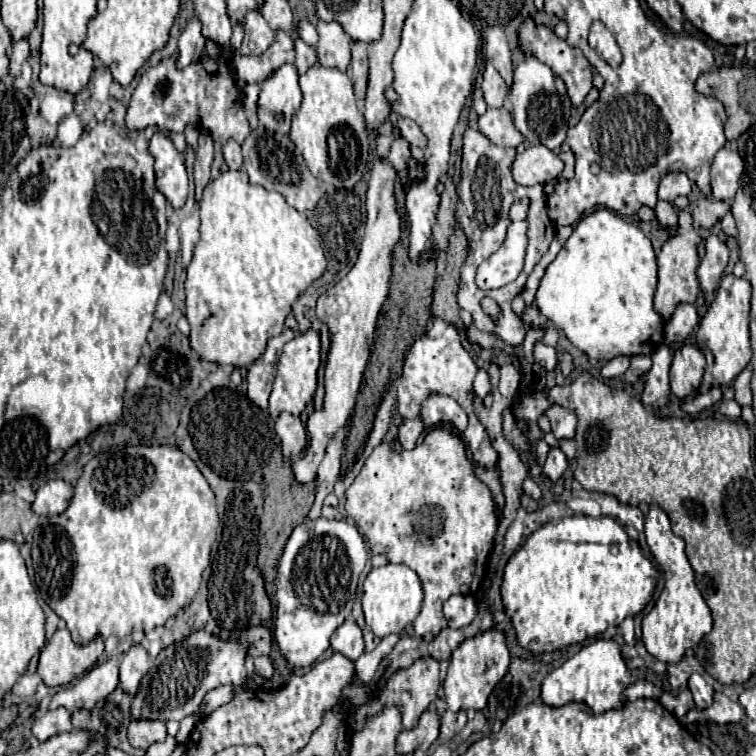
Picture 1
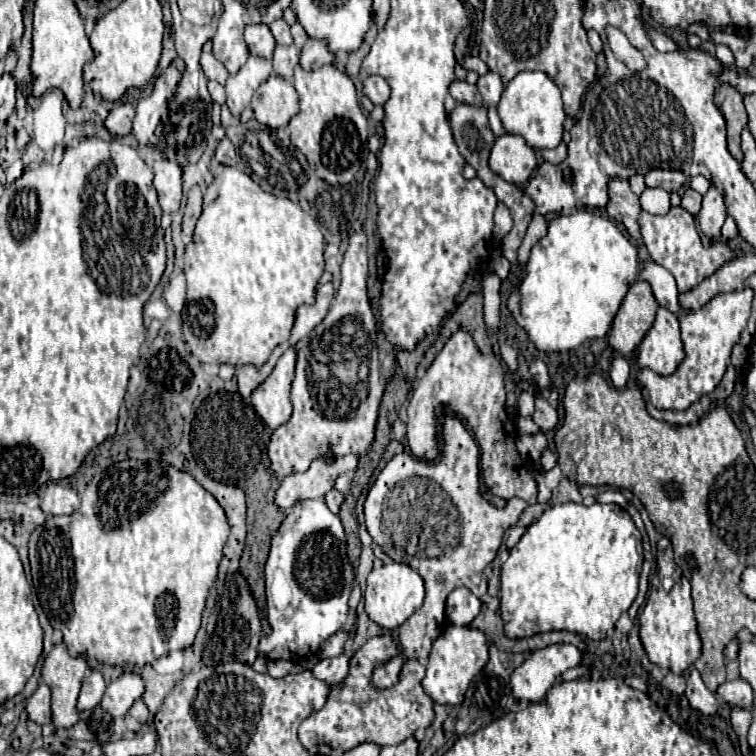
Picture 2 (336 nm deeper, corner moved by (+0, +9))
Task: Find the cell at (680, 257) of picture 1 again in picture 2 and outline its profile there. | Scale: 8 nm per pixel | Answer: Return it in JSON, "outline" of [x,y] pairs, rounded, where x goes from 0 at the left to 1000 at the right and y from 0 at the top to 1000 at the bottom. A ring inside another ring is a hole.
{"outline":[[[843,370],[832,381],[819,413],[808,426],[806,458],[824,471],[835,471],[848,455],[848,447],[856,442],[866,410],[869,399],[864,394],[864,386],[858,384],[858,378],[853,378],[853,373]]]}

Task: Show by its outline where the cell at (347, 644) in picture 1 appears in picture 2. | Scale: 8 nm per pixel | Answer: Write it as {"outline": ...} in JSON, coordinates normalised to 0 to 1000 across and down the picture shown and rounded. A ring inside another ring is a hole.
{"outline":[[[451,865],[443,870],[430,870],[414,881],[411,892],[435,907],[451,907],[462,892],[462,868]]]}

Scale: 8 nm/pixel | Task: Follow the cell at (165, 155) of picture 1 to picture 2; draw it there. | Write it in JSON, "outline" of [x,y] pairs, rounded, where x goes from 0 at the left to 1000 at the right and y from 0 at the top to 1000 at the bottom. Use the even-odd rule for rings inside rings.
{"outline":[[[208,212],[205,220],[205,249],[210,257],[210,272],[216,280],[234,280],[239,270],[239,220],[224,212]]]}

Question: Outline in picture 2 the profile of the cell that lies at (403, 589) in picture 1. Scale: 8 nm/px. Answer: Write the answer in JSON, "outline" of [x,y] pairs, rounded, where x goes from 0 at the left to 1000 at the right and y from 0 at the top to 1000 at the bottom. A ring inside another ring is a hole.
{"outline":[[[528,743],[507,746],[504,751],[493,754],[485,762],[485,775],[483,775],[483,783],[480,783],[483,810],[504,831],[512,831],[512,833],[528,831],[552,807],[552,802],[557,802],[560,780],[562,778],[560,778],[557,762],[549,754],[544,754],[541,749],[528,746]]]}

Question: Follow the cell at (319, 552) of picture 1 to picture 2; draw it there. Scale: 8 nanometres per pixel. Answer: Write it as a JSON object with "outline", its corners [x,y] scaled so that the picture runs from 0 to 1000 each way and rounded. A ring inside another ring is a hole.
{"outline":[[[427,659],[398,661],[388,675],[374,685],[369,701],[358,714],[358,730],[351,743],[351,767],[353,767],[353,817],[358,836],[345,841],[343,862],[356,873],[385,873],[396,876],[406,868],[422,862],[422,854],[448,833],[464,833],[467,815],[462,810],[459,794],[464,783],[464,770],[470,751],[464,749],[459,730],[459,712],[454,693],[446,680],[440,680]]]}

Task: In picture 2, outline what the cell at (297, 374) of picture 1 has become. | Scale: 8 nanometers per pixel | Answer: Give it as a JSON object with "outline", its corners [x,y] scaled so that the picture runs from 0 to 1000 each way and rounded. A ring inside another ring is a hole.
{"outline":[[[380,460],[356,500],[332,521],[332,537],[358,569],[385,553],[382,513],[390,495],[390,471],[390,463]]]}

